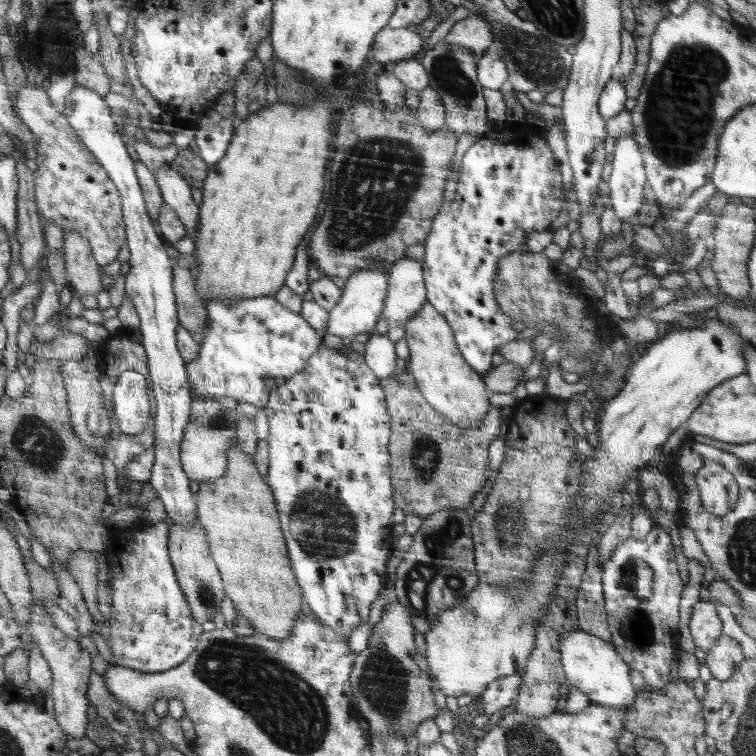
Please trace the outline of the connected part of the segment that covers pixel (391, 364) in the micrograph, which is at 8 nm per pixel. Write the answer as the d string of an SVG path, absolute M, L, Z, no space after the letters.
M374 330L370 333L365 348L365 356L362 359L376 376L382 379L394 373L398 357L394 350L394 342L388 336L378 334Z

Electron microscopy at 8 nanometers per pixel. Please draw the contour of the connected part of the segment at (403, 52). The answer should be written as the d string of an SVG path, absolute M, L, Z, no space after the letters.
M384 26L376 34L376 44L372 51L376 62L388 64L415 57L419 57L424 49L424 40L420 37L420 30L412 31L406 28L390 28Z

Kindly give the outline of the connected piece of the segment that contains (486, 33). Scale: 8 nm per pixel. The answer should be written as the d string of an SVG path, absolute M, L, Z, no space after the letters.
M469 15L464 20L456 22L441 42L459 48L468 48L479 57L492 45L492 30L490 24L481 17Z

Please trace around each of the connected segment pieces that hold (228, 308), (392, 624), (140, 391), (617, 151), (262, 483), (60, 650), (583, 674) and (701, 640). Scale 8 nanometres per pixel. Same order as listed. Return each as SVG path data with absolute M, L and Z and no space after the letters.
M210 296L204 305L208 326L204 330L198 358L186 362L189 388L195 398L230 396L262 409L269 399L264 378L290 378L302 371L322 346L323 337L311 324L300 313L280 304L275 297L218 300L216 296Z
M400 603L387 604L380 622L372 627L368 646L355 656L351 685L358 714L368 721L371 733L398 733L408 738L416 734L420 723L438 714L428 674L422 672L414 660L413 620L409 610Z
M127 370L120 375L114 392L116 416L121 434L138 435L150 422L150 394L143 373Z
M629 136L612 141L611 175L607 182L610 204L616 217L628 223L639 214L645 183L645 168L639 144Z
M238 444L232 448L229 459L225 476L199 482L197 518L210 538L212 558L224 574L224 584L228 584L226 598L232 600L237 614L244 616L256 633L287 639L302 614L303 591L282 538L278 504L258 466Z
M36 598L32 606L32 622L29 625L30 634L43 650L43 655L48 659L54 671L54 688L52 697L55 701L56 720L60 722L69 738L84 738L88 730L88 706L91 703L87 696L94 668L92 668L92 654L74 640L70 634L65 634L54 626L54 622L42 605L44 598Z
M580 629L566 631L561 638L561 654L563 670L568 676L568 685L586 694L591 702L624 709L630 707L636 700L637 695L634 694L634 686L628 678L625 660L620 658L614 646L604 642L603 638Z
M698 601L693 606L688 628L698 654L703 654L715 646L722 638L722 620L718 616L715 602Z

